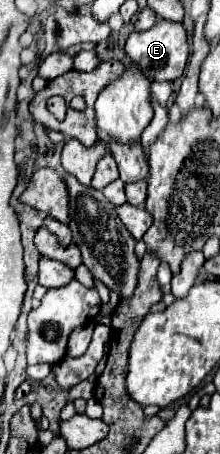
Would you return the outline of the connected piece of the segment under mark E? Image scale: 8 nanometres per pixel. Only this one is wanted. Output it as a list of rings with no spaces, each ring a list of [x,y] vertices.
[[[160,19],[154,27],[150,27],[146,31],[140,31],[140,33],[134,31],[128,37],[124,51],[150,81],[174,81],[184,73],[184,67],[188,61],[186,29],[180,23]]]

